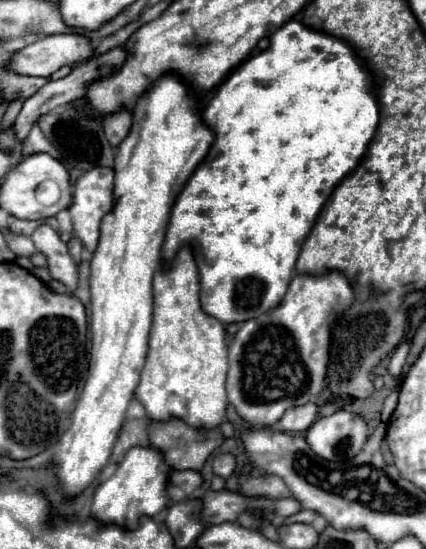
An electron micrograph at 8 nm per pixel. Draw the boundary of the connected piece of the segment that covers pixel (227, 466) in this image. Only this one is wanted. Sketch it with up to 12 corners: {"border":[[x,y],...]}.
{"border":[[231,453],[213,457],[213,473],[229,477],[235,469]]}

